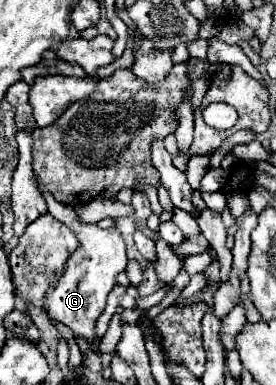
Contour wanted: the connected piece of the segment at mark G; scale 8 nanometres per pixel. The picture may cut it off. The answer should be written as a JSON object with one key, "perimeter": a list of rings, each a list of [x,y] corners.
{"perimeter":[[[47,188],[41,190],[41,194],[47,203],[48,212],[63,224],[67,224],[79,238],[79,248],[73,252],[73,256],[67,260],[63,276],[57,280],[57,286],[53,292],[45,298],[47,316],[51,324],[63,324],[73,332],[73,338],[85,338],[95,354],[99,354],[101,338],[97,338],[97,318],[105,310],[107,294],[117,284],[117,274],[125,270],[127,266],[127,254],[125,254],[125,242],[121,234],[113,230],[103,230],[99,226],[81,224],[79,216],[73,208],[57,202]]]}

